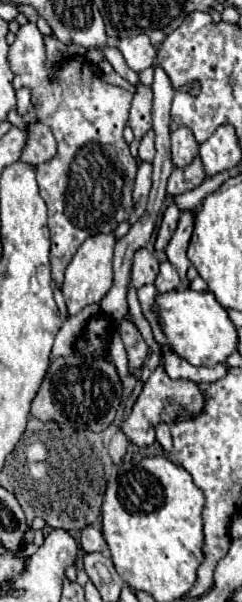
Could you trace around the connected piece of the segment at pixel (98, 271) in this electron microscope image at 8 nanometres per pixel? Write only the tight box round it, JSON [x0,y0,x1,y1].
[63,233,117,315]

